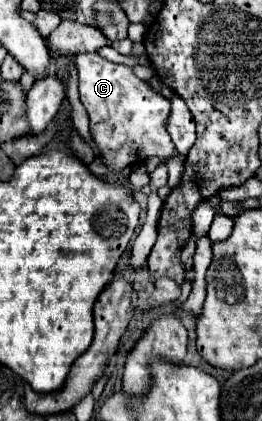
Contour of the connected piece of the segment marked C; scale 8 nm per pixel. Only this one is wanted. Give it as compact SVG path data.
M79 53L79 95L91 119L91 137L105 165L119 173L125 167L139 165L149 157L167 159L175 153L175 145L167 133L169 99L155 93L141 81L131 67L103 59L99 53Z

